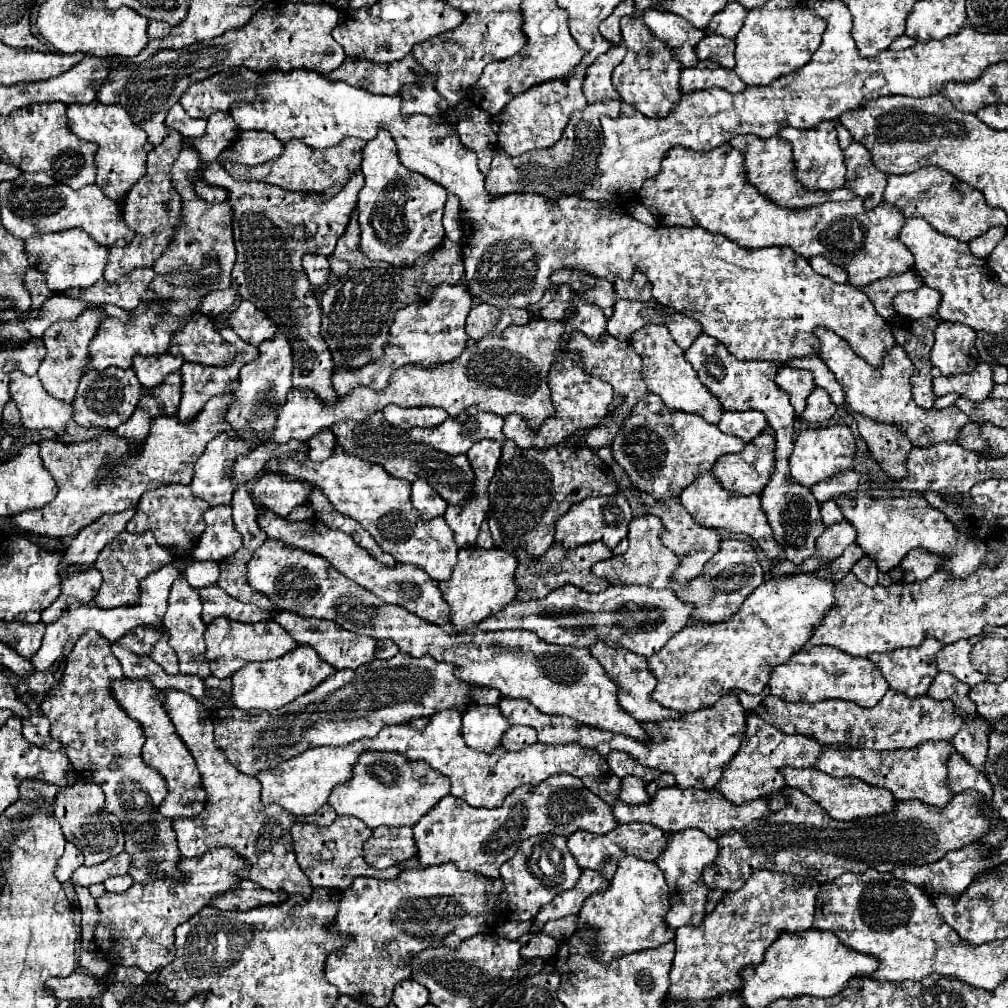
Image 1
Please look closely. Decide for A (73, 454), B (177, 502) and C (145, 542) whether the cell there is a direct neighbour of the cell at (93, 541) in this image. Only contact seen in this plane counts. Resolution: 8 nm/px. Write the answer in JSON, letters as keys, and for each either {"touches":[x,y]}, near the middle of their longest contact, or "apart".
{"A":{"touches":[99,517]},"B":{"touches":[129,520]},"C":{"touches":[106,546]}}

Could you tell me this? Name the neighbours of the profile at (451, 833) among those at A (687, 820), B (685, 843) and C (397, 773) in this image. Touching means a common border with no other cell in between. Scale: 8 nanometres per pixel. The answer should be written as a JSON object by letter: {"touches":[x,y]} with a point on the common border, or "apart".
{"A":{"touches":[612,814]},"B":"apart","C":{"touches":[432,807]}}

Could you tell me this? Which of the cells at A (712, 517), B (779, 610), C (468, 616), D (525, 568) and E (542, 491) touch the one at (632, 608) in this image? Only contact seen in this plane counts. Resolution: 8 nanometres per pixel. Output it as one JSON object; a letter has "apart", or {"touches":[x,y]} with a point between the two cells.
{"A":"apart","B":{"touches":[669,638]},"C":{"touches":[496,613]},"D":{"touches":[562,588]},"E":"apart"}

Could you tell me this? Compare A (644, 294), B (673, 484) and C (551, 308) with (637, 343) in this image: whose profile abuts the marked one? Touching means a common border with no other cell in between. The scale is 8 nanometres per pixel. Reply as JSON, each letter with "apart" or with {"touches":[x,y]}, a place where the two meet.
{"A":"apart","B":{"touches":[681,411]},"C":"apart"}

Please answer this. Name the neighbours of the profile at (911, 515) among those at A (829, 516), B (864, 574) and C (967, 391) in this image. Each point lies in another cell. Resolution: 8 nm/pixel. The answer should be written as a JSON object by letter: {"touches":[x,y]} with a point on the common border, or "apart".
{"A":{"touches":[838,508]},"B":{"touches":[875,562]},"C":"apart"}

